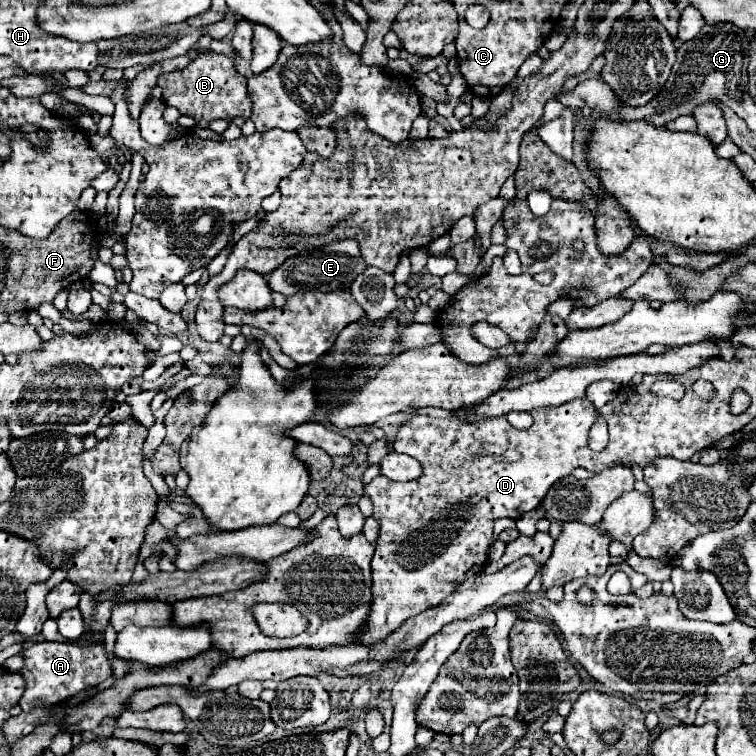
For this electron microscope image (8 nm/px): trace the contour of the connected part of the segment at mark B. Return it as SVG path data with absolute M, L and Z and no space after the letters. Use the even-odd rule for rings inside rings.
M199 51L197 57L181 71L163 73L157 79L157 85L163 89L163 101L169 107L177 107L179 113L189 115L201 123L213 119L233 119L243 117L249 119L253 101L247 89L247 77L243 77L229 55L215 53L215 51Z

